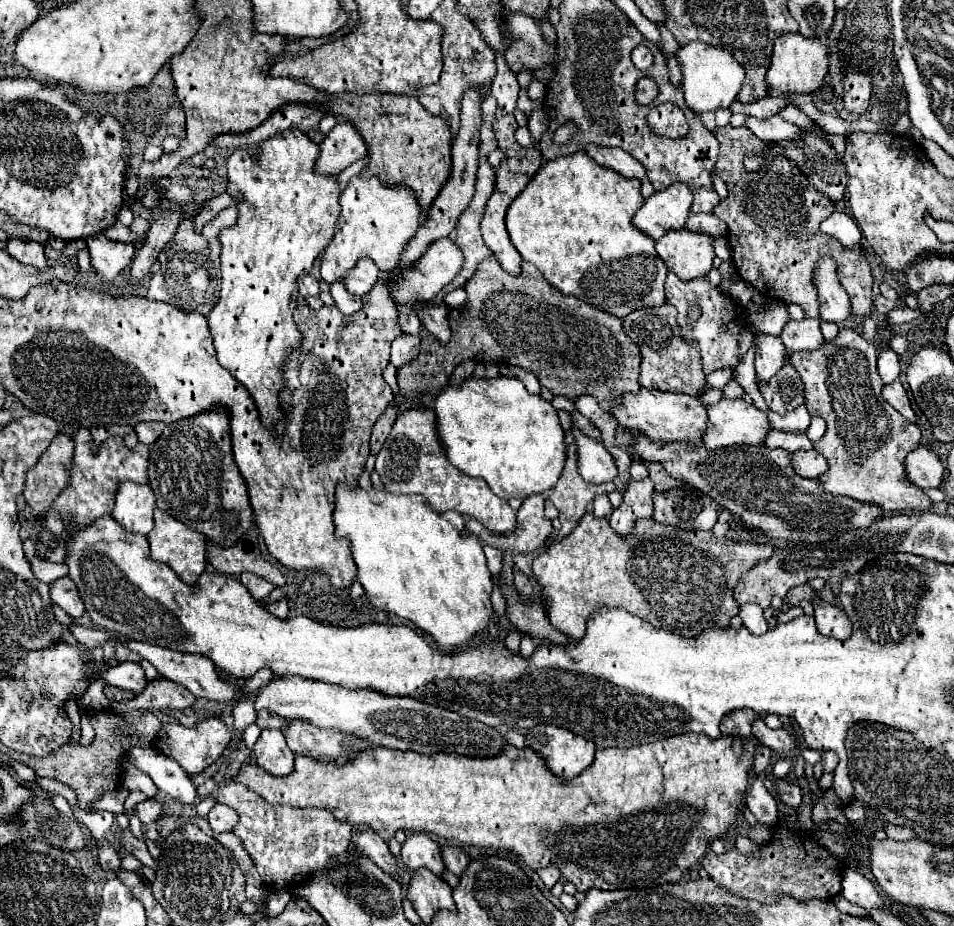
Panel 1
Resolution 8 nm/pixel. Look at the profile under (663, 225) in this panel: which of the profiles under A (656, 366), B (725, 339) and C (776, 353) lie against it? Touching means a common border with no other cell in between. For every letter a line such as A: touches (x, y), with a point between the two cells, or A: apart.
A: apart
B: apart
C: apart

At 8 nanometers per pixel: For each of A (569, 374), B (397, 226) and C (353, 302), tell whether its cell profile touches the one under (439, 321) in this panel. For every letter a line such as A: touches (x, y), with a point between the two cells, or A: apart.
A: touches (449, 330)
B: apart
C: apart

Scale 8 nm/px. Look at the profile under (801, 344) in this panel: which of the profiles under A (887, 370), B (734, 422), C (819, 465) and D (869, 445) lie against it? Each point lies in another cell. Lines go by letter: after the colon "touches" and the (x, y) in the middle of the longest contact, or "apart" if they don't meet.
A: apart
B: apart
C: apart
D: touches (808, 350)

